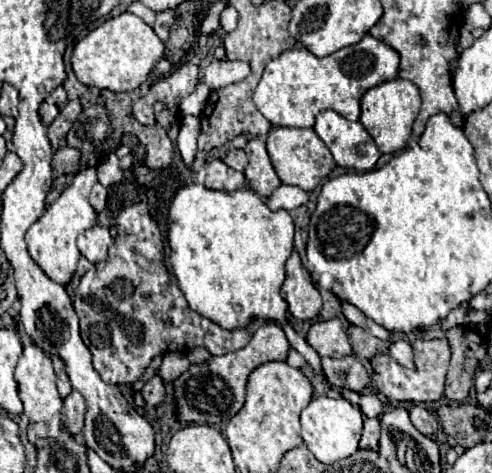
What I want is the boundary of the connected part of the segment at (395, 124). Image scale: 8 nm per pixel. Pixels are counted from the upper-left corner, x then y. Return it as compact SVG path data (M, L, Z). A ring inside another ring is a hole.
M396 78L390 82L382 82L364 94L360 122L364 124L364 128L368 128L368 134L376 140L376 146L380 148L380 152L394 154L408 144L408 140L412 136L412 124L414 124L418 112L420 112L418 86L410 80Z

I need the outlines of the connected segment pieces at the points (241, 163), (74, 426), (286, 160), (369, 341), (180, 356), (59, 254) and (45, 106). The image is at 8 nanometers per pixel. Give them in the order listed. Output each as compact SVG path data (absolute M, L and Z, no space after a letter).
M230 150L224 162L226 162L230 168L234 168L234 170L244 172L244 168L246 168L246 164L248 164L248 158L246 158L244 150Z
M72 392L63 401L62 428L72 436L80 436L82 426L84 426L84 398L78 392Z
M274 128L266 140L266 150L282 184L294 184L306 192L312 192L336 166L328 146L314 128Z
M350 326L348 336L350 336L354 356L374 358L376 354L388 354L388 344L386 342L374 338L372 334L368 334L366 330L362 330L358 326Z
M168 352L164 354L162 358L162 366L158 370L158 376L164 380L164 382L172 382L176 380L182 372L186 372L190 366L188 358L184 352Z
M84 168L76 174L74 182L60 194L60 198L50 204L40 220L36 220L30 230L26 232L26 244L32 260L44 270L48 278L54 282L66 286L76 270L80 252L76 248L76 238L82 234L86 228L92 228L96 224L96 212L88 204L88 192L92 186L98 182L96 178L96 168Z
M44 100L40 104L40 118L42 118L44 126L48 126L56 116L58 116L58 106L52 104L52 102L48 102L48 100Z

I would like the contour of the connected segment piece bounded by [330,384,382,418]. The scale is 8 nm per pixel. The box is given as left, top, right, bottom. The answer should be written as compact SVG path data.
M332 386L332 390L336 390L338 394L342 394L348 402L359 406L362 413L368 418L376 418L382 414L382 402L375 394L358 394L358 392L352 392L352 390L346 390L346 388L338 388L338 386Z

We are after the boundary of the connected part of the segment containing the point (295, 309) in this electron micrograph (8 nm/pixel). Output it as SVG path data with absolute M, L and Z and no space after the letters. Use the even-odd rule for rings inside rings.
M296 250L286 262L286 280L280 288L280 294L288 302L292 316L298 320L312 320L322 308L320 292L316 290L310 274L302 266Z

